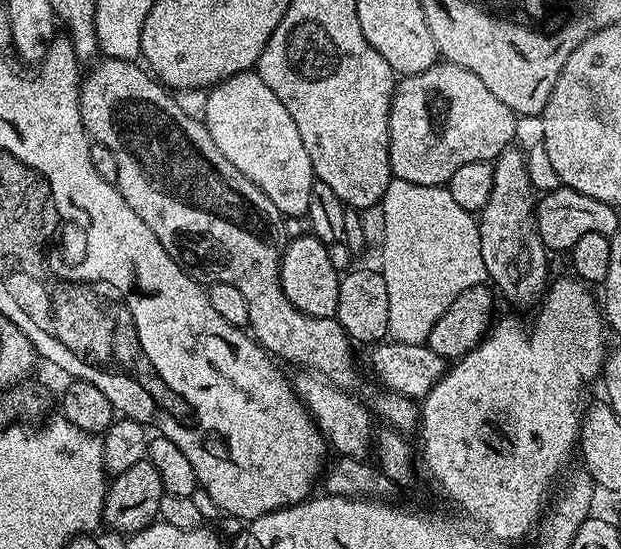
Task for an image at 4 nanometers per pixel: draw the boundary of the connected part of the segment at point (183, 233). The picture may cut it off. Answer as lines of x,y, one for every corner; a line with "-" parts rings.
108,57
94,65
89,67
91,70
87,74
85,71
78,92
82,129
93,141
104,144
104,148
112,152
118,165
116,185
124,196
126,206
132,208
132,212
136,212
148,228
152,228
152,236
164,244
166,251
191,278
202,284
232,284
241,292
248,303
249,333
267,354
283,363
286,361
298,366
294,368
320,374
336,386
349,387
354,378
355,347
337,317
308,316
293,306
282,291
278,273
282,267
280,247
284,242
284,216
276,204
272,204
272,200
268,200
268,196
264,196
264,192
260,192
248,176
241,174
224,157
224,152
216,148
216,140
212,140
205,121
198,119
197,122
192,115
185,114
181,104
174,99
177,97
168,92
149,69
143,68
137,61

